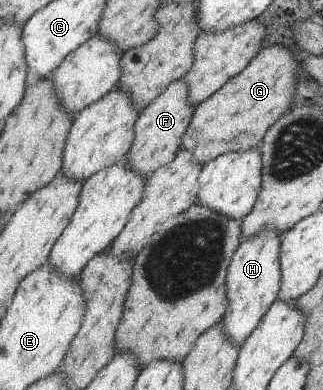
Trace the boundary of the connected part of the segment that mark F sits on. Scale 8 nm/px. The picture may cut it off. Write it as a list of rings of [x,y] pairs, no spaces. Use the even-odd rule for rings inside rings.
[[[181,78],[170,83],[167,89],[141,112],[141,117],[135,124],[134,142],[125,157],[127,163],[131,163],[131,167],[147,175],[147,178],[159,168],[173,163],[182,149],[183,137],[191,127],[195,108],[194,103],[191,103],[191,87],[187,85],[187,79]]]

